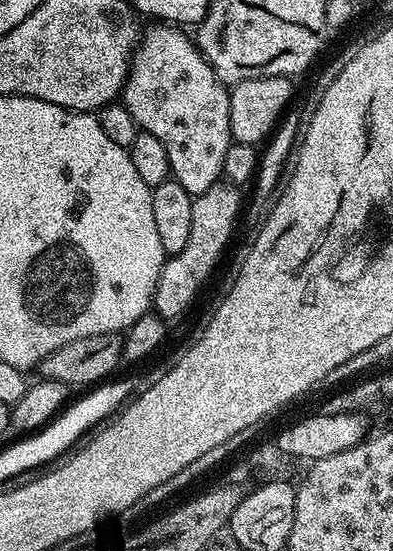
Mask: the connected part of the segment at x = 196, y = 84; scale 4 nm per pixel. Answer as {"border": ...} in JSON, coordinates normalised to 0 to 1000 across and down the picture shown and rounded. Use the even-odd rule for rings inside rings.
{"border":[[[382,45],[392,49],[369,51],[366,62],[359,65],[356,76],[341,87],[341,105],[331,118],[331,132],[321,140],[321,154],[310,160],[305,174],[308,185],[336,205],[336,212],[351,223],[359,236],[387,241],[387,249],[407,254],[407,263],[417,263],[420,274],[427,278],[427,299],[440,325],[458,336],[468,336],[468,343],[486,358],[519,350],[537,336],[557,330],[567,323],[565,309],[570,307],[570,278],[580,278],[590,247],[585,243],[585,165],[578,152],[557,151],[550,132],[539,125],[539,118],[522,103],[514,102],[514,91],[504,85],[501,76],[491,69],[483,71],[471,64],[466,51],[453,45]]]}

